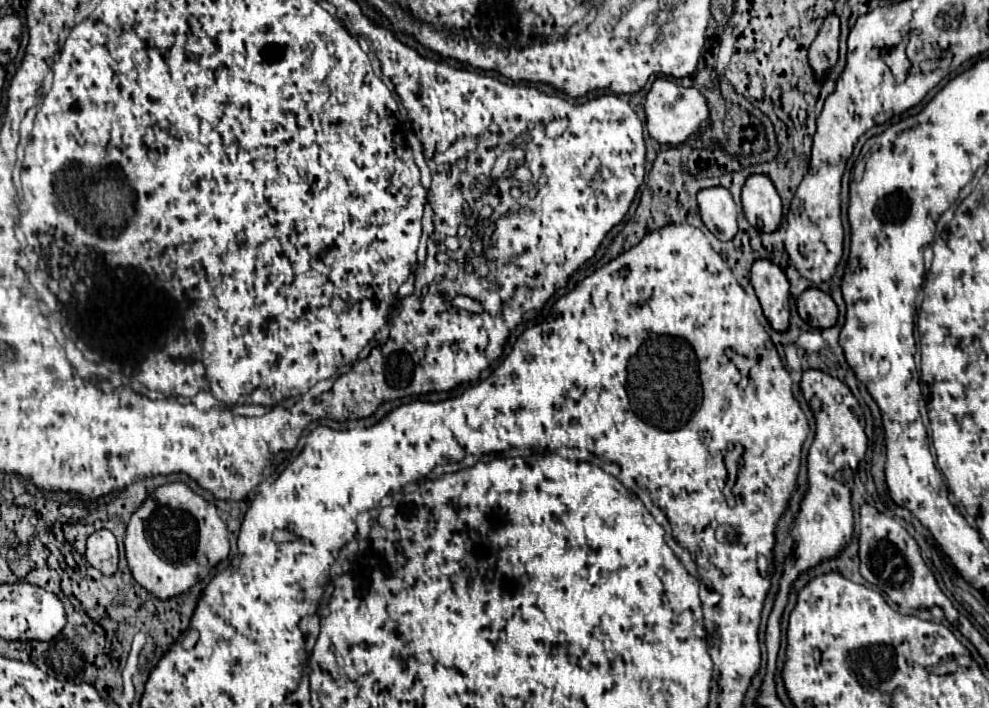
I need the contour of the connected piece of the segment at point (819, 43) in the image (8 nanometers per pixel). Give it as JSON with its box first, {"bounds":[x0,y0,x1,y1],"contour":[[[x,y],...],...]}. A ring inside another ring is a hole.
{"bounds":[809,13,839,77],"contour":[[[829,13],[823,19],[823,25],[815,41],[809,47],[809,65],[813,67],[817,77],[823,77],[837,63],[839,51],[837,41],[839,41],[839,17],[835,13]]]}

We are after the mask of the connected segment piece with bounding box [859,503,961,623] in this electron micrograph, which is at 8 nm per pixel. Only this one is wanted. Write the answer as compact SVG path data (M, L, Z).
M865 503L861 507L861 533L859 533L859 559L861 559L861 575L875 589L887 595L893 603L905 609L931 609L941 607L947 621L955 623L961 619L959 611L953 607L949 597L939 589L935 575L925 565L917 541L903 529L899 519L887 517L879 513L875 507Z

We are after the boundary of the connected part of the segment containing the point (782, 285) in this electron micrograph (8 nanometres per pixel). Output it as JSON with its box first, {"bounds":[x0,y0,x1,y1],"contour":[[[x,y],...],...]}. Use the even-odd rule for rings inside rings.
{"bounds":[751,259,789,331],"contour":[[[759,259],[751,269],[751,285],[761,301],[763,315],[775,331],[789,327],[789,281],[781,267],[767,259]]]}

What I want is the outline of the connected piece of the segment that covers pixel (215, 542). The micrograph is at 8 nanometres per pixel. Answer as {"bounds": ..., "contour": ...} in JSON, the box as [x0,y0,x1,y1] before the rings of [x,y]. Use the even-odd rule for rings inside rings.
{"bounds":[125,483,229,597],"contour":[[[169,483],[159,487],[153,495],[149,495],[143,505],[131,515],[127,523],[125,533],[125,551],[127,551],[127,563],[135,577],[135,581],[145,587],[155,597],[177,597],[181,593],[187,593],[193,585],[197,585],[199,577],[207,573],[207,569],[215,567],[219,561],[227,559],[229,555],[229,539],[227,539],[227,525],[217,513],[215,505],[209,505],[201,495],[193,493],[185,483]],[[197,553],[205,553],[209,559],[209,567],[201,567],[195,561]]]}

